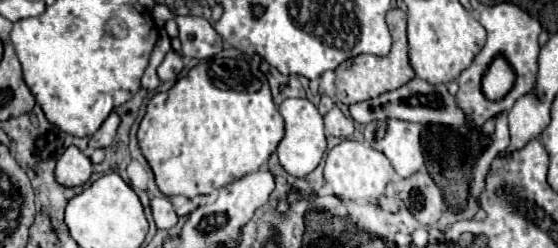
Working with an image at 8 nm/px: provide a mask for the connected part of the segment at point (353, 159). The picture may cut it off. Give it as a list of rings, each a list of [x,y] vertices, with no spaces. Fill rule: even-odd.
[[[343,140],[335,148],[331,148],[323,170],[323,178],[331,186],[333,194],[337,198],[353,202],[377,200],[393,176],[395,172],[391,170],[391,162],[387,162],[385,154],[379,154],[375,148],[367,146],[367,142],[355,142],[355,140]]]

